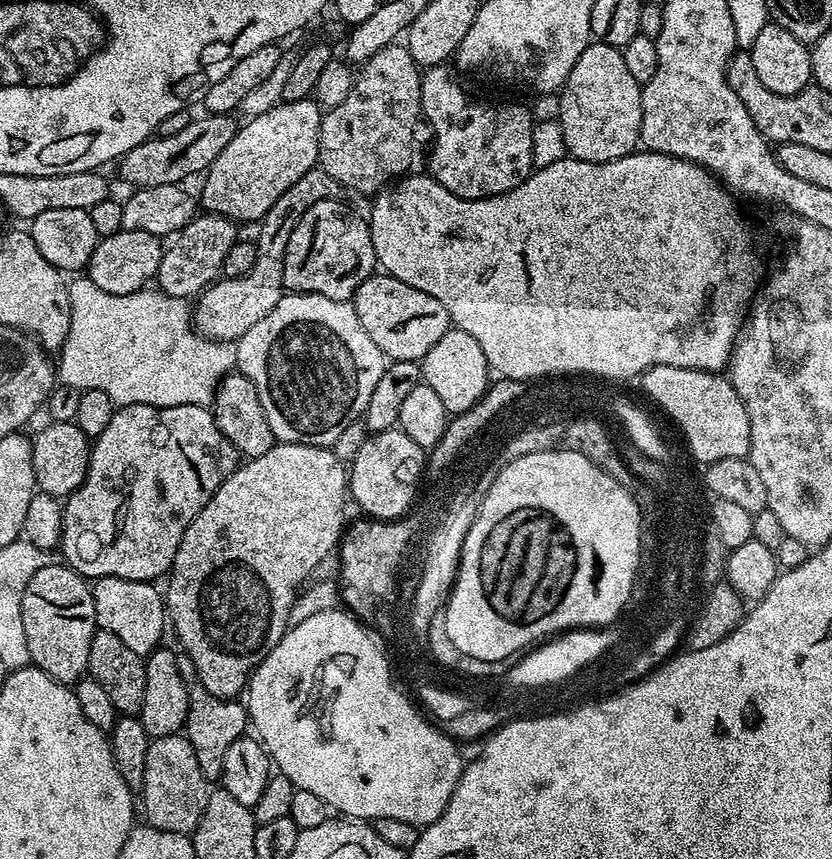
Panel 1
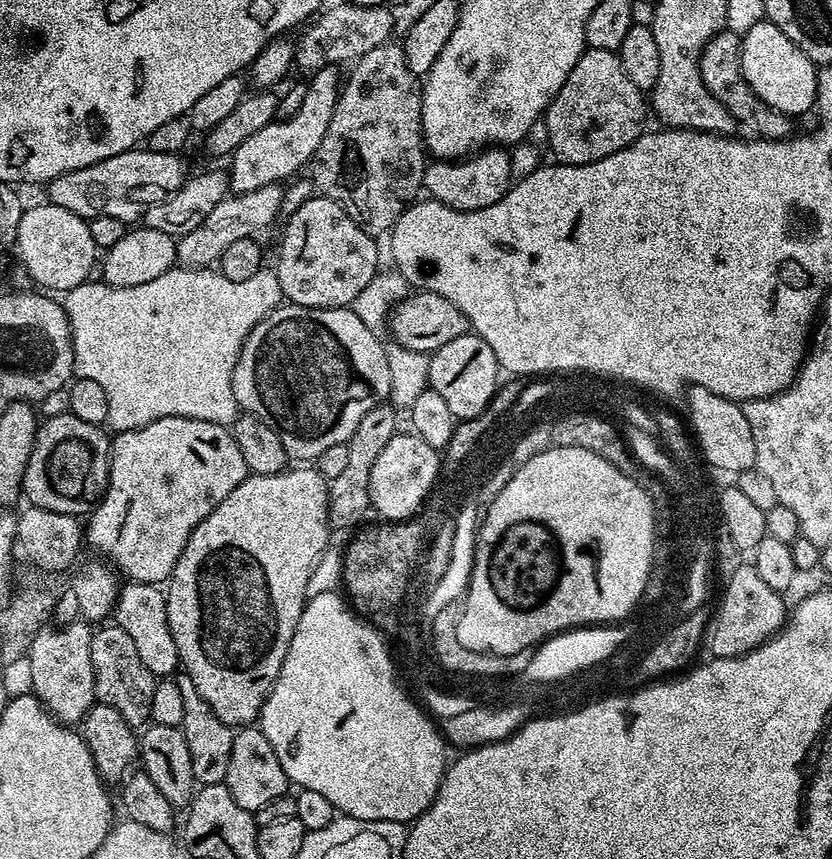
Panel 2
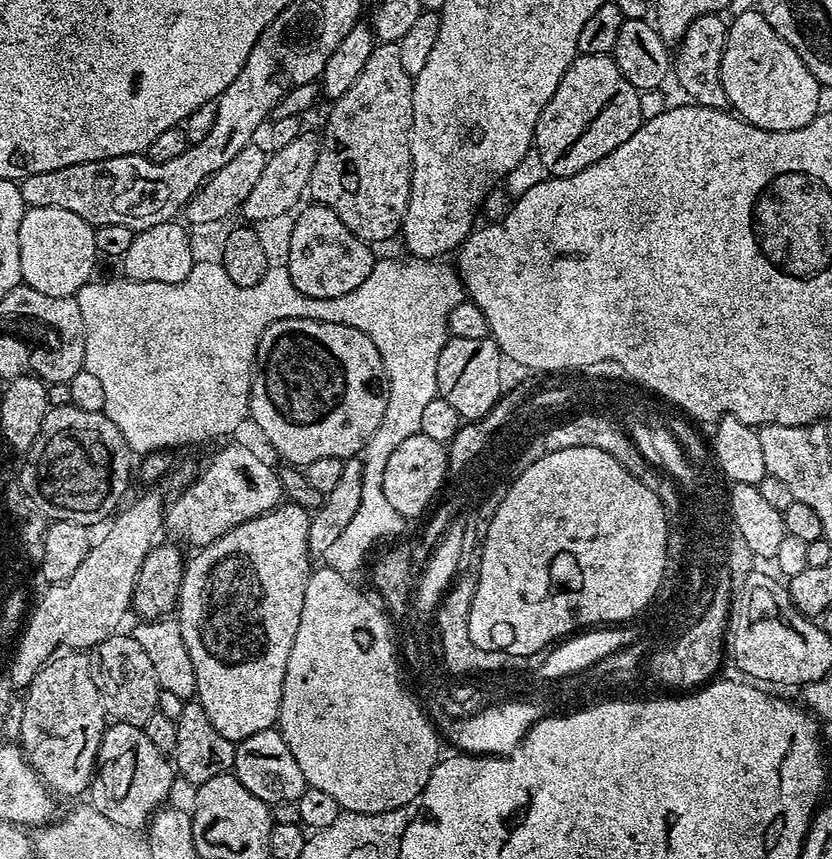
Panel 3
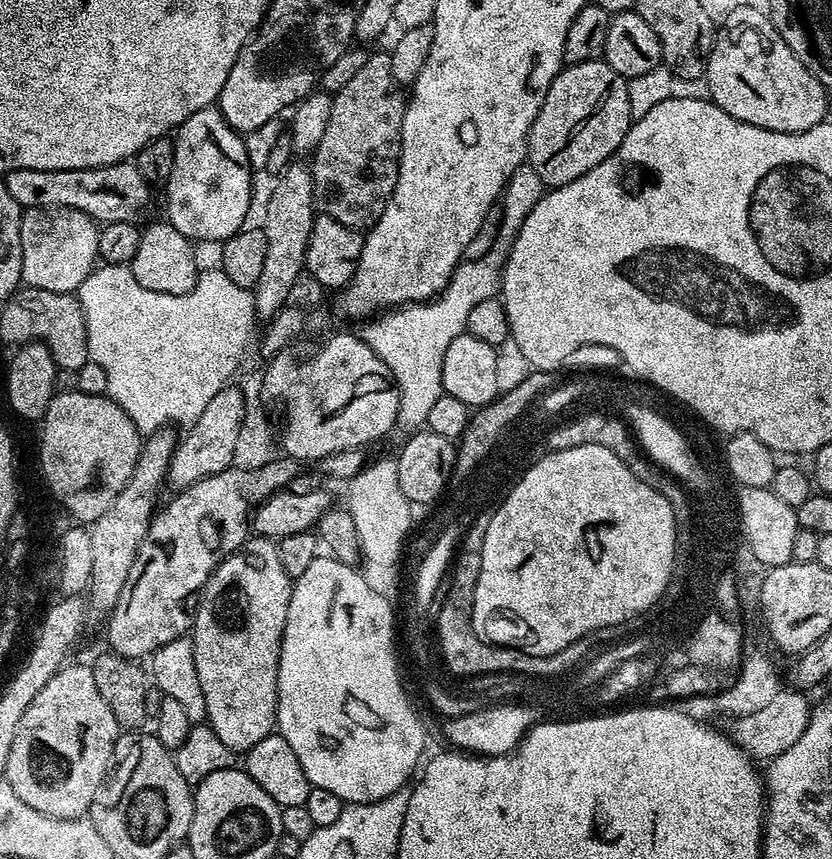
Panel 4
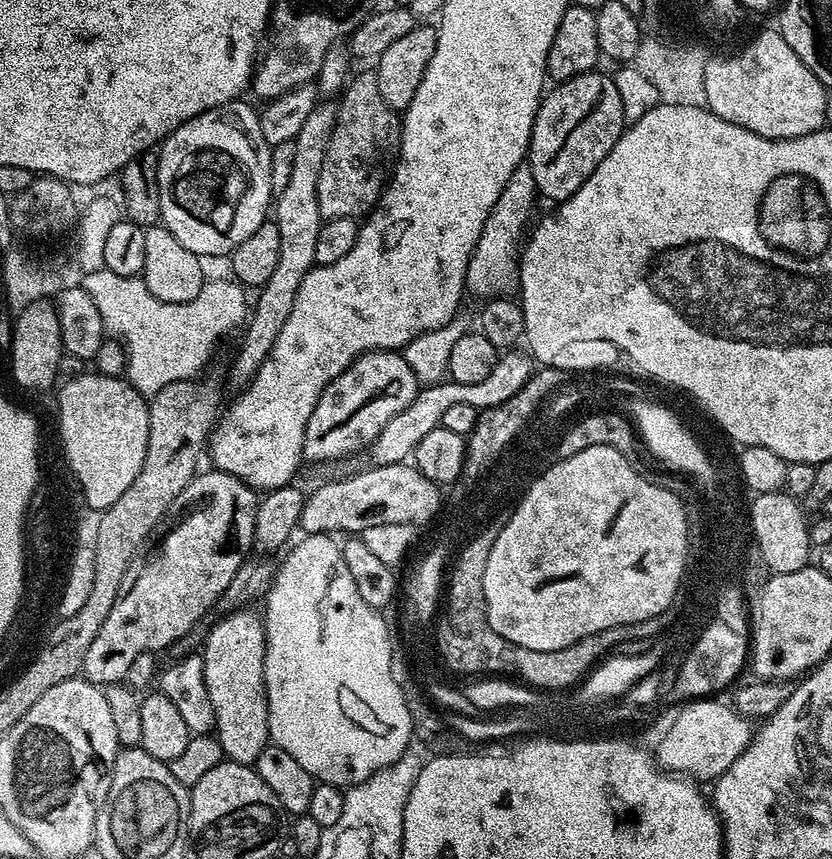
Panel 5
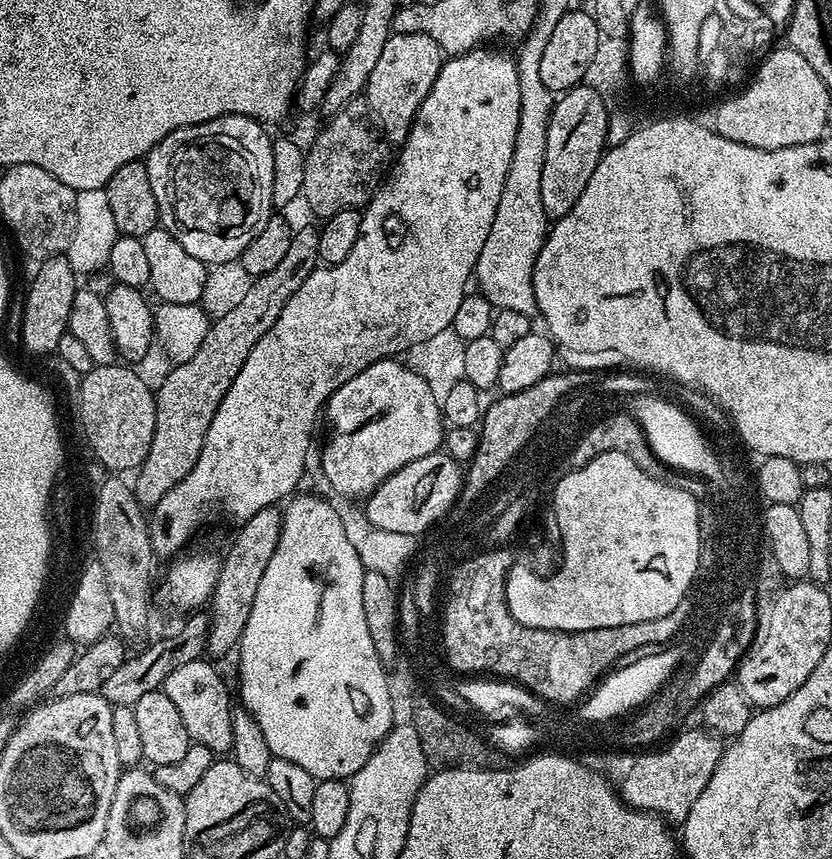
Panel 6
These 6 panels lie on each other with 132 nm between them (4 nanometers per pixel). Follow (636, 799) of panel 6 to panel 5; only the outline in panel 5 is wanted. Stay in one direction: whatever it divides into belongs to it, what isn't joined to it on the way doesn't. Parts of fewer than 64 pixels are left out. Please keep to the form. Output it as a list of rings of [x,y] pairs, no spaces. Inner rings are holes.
[[[720,698],[694,700],[681,708],[684,709],[673,718],[660,745],[654,748],[654,759],[669,774],[687,774],[697,782],[714,782],[734,766],[734,758],[752,743],[753,721],[741,716],[731,703],[723,704]]]

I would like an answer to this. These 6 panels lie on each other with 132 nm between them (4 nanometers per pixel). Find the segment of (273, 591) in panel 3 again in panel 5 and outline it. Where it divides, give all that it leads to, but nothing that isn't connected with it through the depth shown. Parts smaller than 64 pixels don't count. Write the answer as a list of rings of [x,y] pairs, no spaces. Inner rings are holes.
[[[239,610],[219,617],[220,621],[202,640],[204,658],[204,677],[206,690],[210,690],[210,702],[214,705],[216,727],[214,734],[222,746],[225,757],[236,764],[255,765],[258,754],[268,747],[268,691],[264,685],[264,659],[266,658],[266,638],[264,637],[264,621],[252,610]]]

